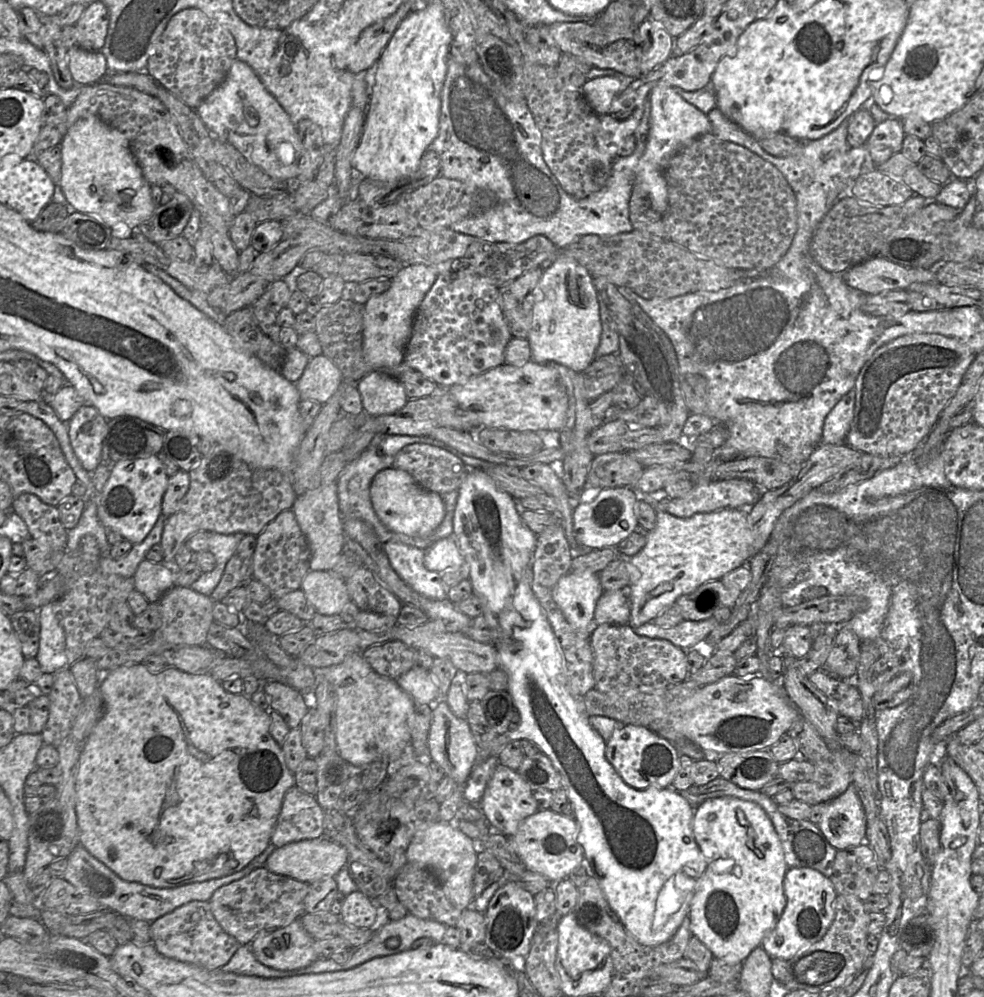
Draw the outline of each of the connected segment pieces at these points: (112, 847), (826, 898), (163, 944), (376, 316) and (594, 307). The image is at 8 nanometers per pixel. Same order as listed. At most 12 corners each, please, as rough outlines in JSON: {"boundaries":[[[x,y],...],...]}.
{"boundaries":[[[209,672],[101,674],[79,844],[126,881],[233,874],[295,785]],[[788,868],[785,908],[761,946],[788,961],[826,934],[829,877]],[[209,901],[150,923],[163,956],[208,970],[241,944]],[[406,265],[364,303],[369,371],[403,362],[417,309],[438,275]],[[559,256],[538,283],[531,360],[581,373],[601,338],[593,277]]]}

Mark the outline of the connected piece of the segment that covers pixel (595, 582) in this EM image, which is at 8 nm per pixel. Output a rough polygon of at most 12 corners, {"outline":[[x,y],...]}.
{"outline":[[569,571],[552,597],[578,632],[591,634],[603,592],[598,573]]}

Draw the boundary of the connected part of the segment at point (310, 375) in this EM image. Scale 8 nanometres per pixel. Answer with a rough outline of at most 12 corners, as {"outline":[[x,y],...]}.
{"outline":[[321,354],[296,386],[302,400],[324,404],[340,388],[340,369]]}

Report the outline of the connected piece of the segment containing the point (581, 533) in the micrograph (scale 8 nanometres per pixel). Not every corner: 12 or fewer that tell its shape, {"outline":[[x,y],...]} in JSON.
{"outline":[[630,487],[603,488],[573,510],[576,541],[617,547],[638,525]]}

